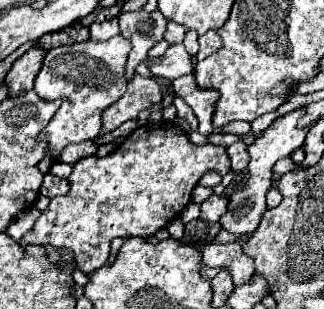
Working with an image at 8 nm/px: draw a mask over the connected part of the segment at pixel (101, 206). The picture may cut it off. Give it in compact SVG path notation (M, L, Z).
M148 123L144 127L138 127L128 139L110 155L106 157L84 157L74 165L70 181L70 191L64 197L54 197L48 205L48 209L42 211L38 217L34 229L20 239L20 245L52 245L52 247L66 247L74 251L76 263L82 269L82 273L92 273L94 269L102 267L108 261L110 255L110 243L116 237L150 237L158 229L166 227L172 219L178 217L184 209L184 201L190 197L196 183L202 179L204 173L216 171L222 177L230 173L230 157L226 153L226 147L222 145L196 145L190 141L190 137L174 123Z

